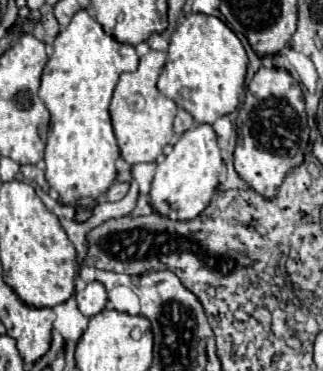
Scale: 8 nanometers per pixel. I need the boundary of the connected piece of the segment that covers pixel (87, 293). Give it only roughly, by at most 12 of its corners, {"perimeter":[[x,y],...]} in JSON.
{"perimeter":[[99,281],[75,293],[81,313],[93,317],[107,305],[107,289]]}

